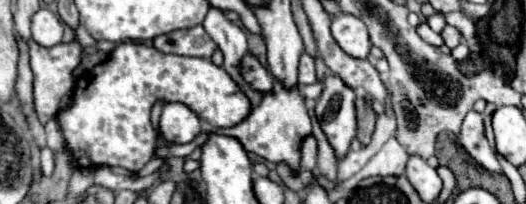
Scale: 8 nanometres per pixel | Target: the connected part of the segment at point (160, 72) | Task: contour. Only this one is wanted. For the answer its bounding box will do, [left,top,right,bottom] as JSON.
[57,42,251,170]

